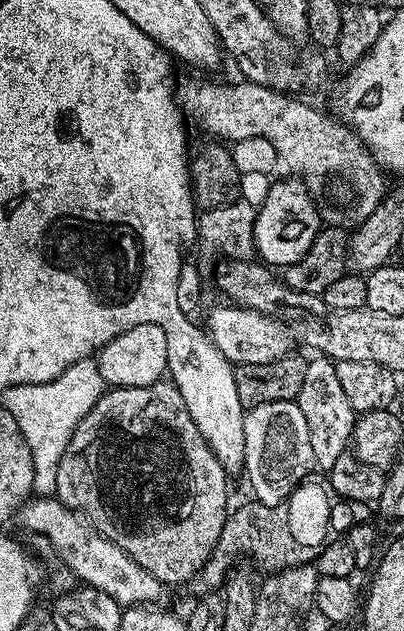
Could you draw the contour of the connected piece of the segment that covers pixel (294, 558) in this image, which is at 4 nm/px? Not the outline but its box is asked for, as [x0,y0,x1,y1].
[195,499,327,591]

